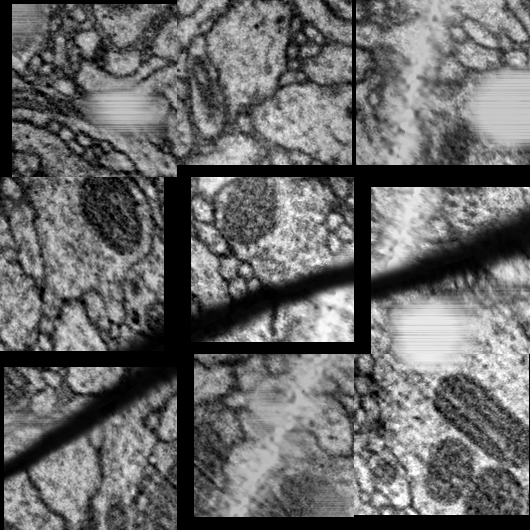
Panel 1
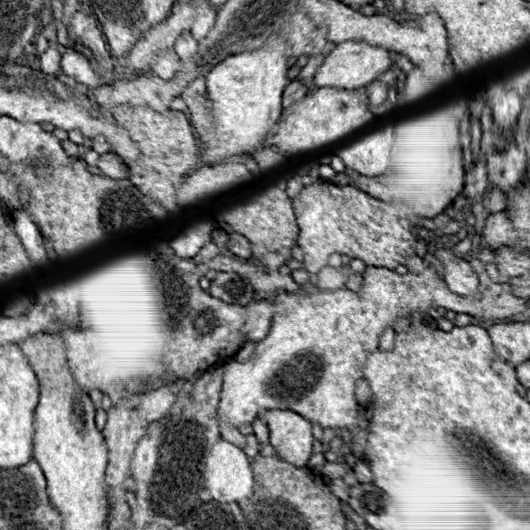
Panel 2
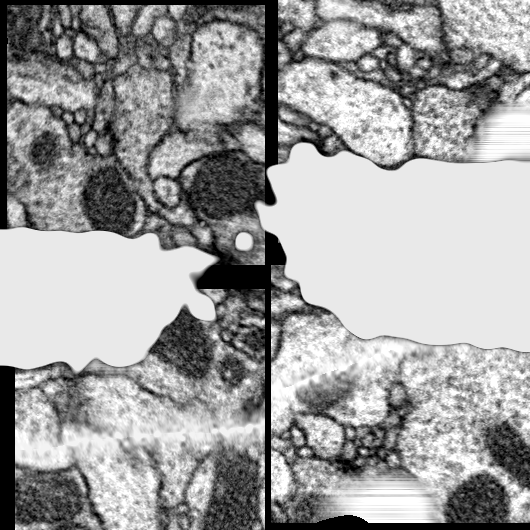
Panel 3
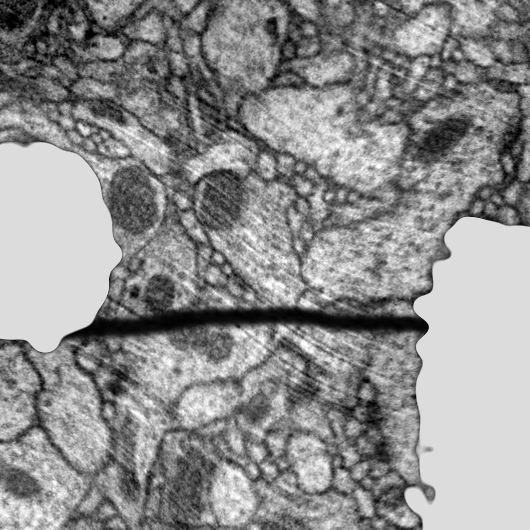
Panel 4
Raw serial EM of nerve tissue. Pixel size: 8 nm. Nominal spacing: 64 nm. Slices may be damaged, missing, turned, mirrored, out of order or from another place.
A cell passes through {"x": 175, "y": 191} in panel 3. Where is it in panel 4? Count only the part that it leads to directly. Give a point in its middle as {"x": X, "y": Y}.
{"x": 181, "y": 200}

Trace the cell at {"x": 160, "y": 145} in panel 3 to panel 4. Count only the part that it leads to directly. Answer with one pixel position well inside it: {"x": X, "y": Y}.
{"x": 234, "y": 153}

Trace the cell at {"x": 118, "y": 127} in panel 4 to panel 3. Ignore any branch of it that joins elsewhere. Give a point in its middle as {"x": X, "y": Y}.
{"x": 34, "y": 78}

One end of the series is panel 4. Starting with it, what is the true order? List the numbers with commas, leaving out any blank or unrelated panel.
4, 1, 2, 3

